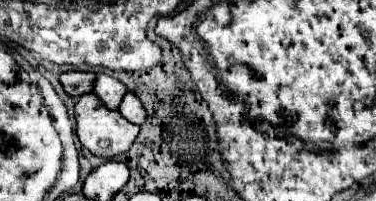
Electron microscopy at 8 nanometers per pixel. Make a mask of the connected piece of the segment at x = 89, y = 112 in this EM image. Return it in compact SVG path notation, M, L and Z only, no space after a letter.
M85 94L75 104L75 122L77 122L77 136L83 148L87 148L95 156L113 158L117 154L123 154L131 148L133 140L139 134L139 126L127 122L117 110L107 110L95 94Z

